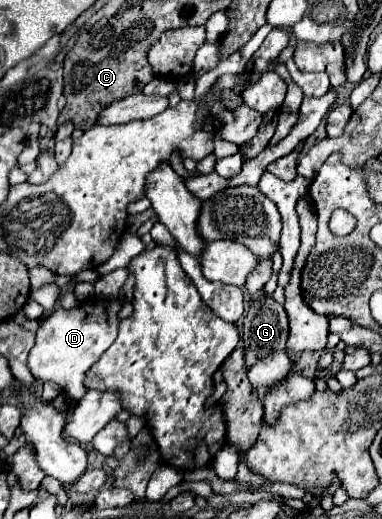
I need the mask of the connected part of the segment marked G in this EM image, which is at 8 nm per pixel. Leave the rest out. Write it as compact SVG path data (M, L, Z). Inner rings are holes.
M258 291L258 295L254 295L250 301L250 309L242 323L246 369L250 369L258 359L264 359L278 351L286 351L288 335L290 323L286 317L286 309L272 297Z

